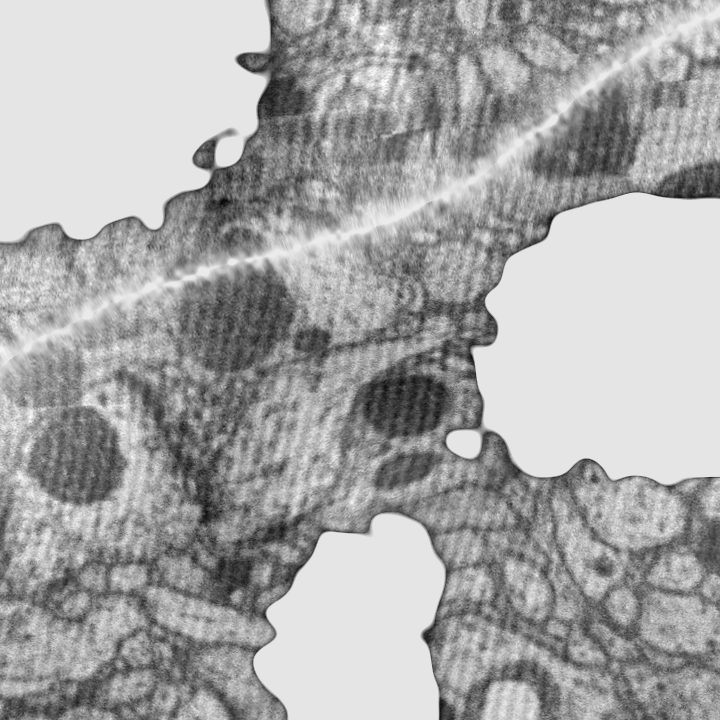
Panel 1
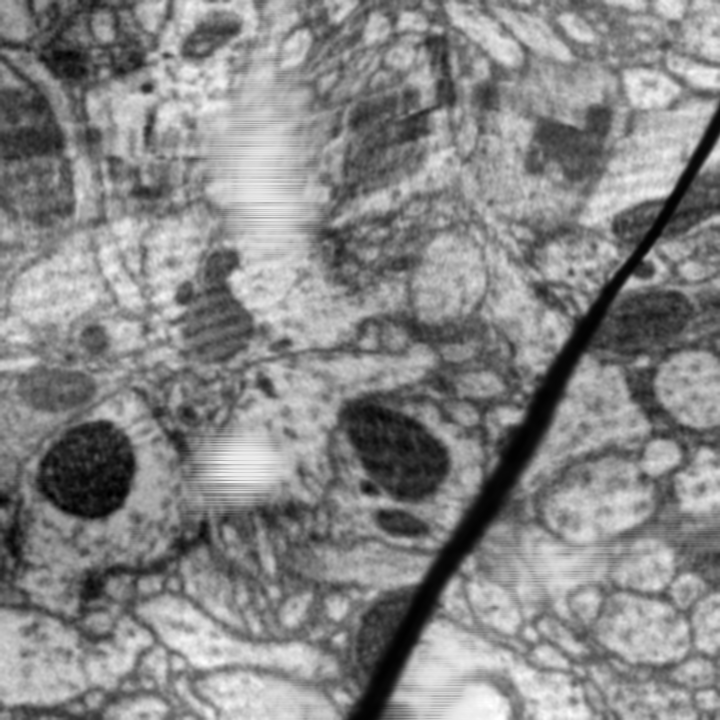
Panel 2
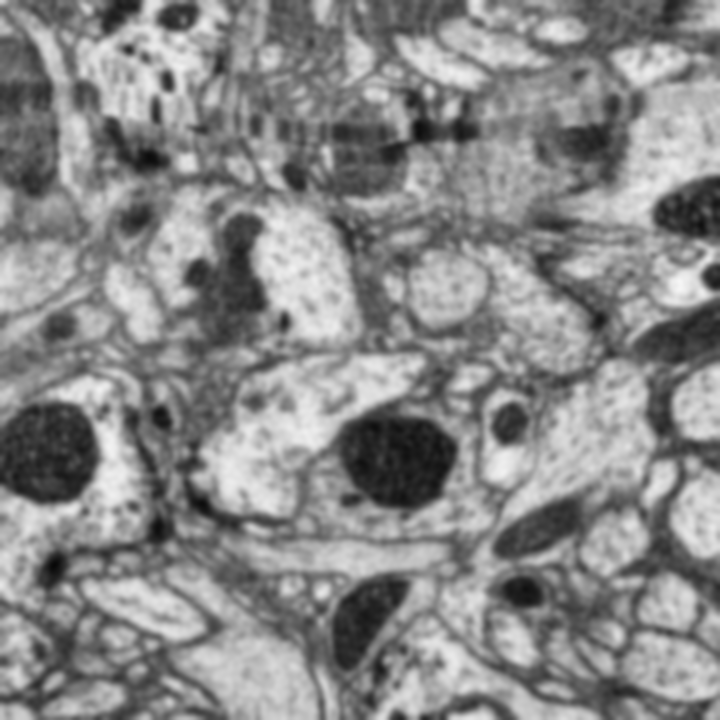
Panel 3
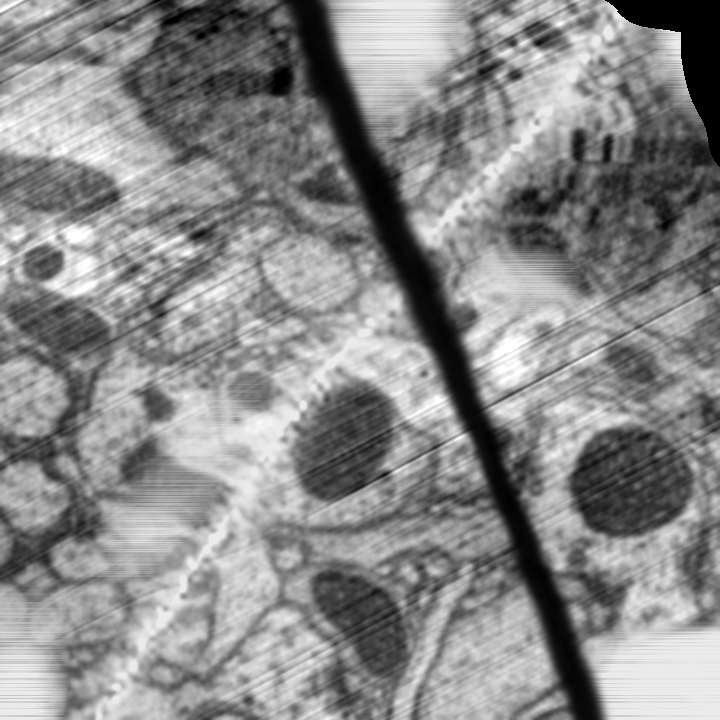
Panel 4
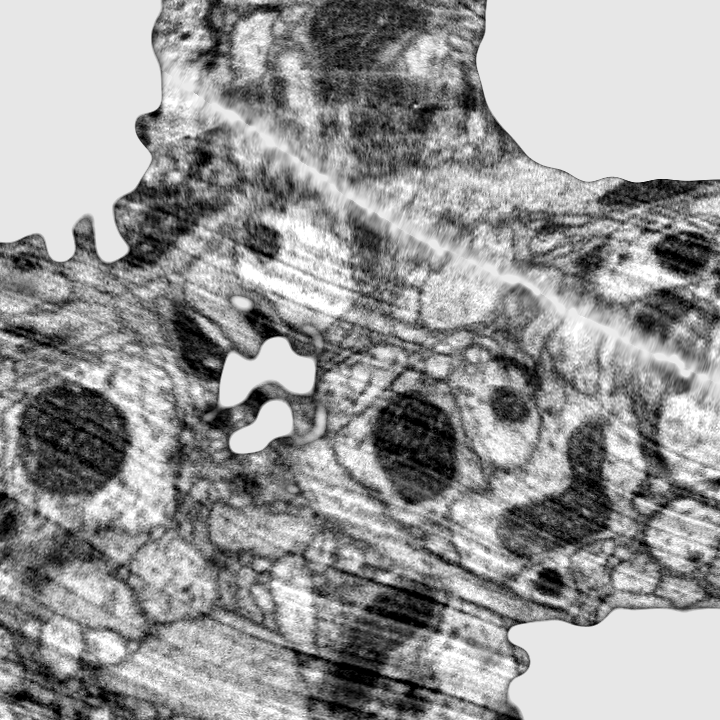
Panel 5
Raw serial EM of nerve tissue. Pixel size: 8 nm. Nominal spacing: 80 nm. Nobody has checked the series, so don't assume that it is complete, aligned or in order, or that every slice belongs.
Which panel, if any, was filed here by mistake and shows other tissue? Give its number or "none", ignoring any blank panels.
none

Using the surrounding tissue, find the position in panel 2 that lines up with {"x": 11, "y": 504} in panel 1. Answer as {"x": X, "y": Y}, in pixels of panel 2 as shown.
{"x": 26, "y": 517}

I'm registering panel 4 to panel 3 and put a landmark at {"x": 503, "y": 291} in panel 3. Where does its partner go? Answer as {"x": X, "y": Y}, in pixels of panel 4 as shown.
{"x": 249, "y": 271}

